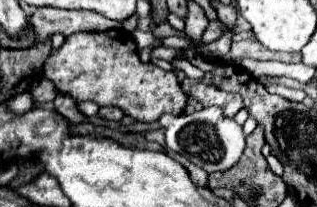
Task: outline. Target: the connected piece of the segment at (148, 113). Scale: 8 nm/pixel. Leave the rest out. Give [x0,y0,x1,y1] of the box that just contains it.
[43,29,187,123]

